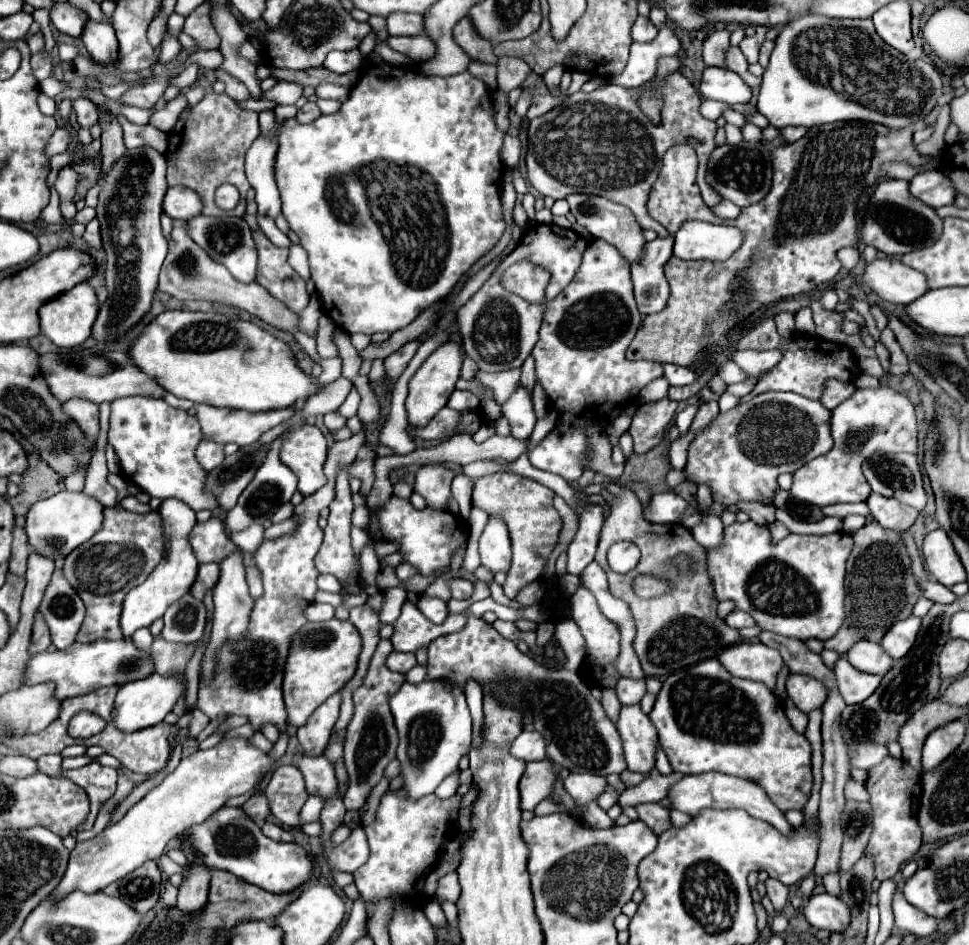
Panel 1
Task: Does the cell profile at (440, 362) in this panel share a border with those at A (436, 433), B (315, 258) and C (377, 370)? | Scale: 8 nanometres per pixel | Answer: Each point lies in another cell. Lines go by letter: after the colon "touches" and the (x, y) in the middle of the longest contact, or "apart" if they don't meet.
A: touches (428, 421)
B: apart
C: apart

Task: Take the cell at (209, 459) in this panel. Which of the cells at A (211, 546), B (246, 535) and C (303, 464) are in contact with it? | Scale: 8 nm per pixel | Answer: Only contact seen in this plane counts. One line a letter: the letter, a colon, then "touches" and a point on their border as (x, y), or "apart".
A: apart
B: apart
C: apart

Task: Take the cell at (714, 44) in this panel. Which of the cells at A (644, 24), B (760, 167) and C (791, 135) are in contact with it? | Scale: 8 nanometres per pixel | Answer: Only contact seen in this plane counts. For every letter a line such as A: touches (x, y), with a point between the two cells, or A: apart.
A: apart
B: apart
C: apart

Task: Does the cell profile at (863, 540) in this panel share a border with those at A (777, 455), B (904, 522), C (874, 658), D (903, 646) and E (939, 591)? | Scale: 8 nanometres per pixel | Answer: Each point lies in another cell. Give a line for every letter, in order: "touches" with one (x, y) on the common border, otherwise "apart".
A: apart
B: touches (886, 527)
C: touches (861, 639)
D: touches (892, 626)
E: touches (919, 587)

